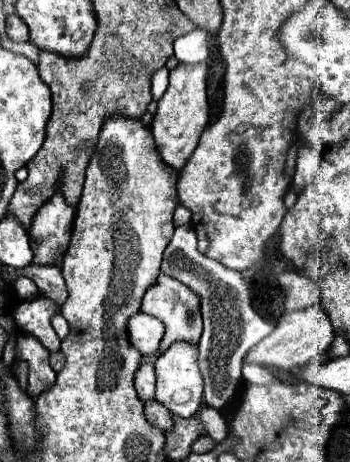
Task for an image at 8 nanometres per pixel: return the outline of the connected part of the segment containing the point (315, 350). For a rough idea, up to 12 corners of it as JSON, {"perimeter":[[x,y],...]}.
{"perimeter":[[324,308],[284,312],[244,362],[296,370],[334,340]]}

